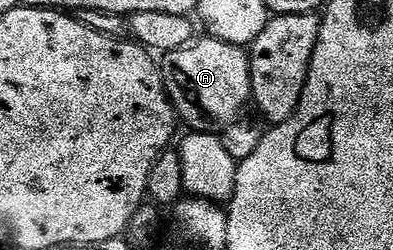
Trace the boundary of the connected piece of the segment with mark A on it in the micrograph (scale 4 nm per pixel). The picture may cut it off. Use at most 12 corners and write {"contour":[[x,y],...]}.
{"contour":[[201,36],[160,59],[188,129],[217,134],[251,102],[249,55]]}

